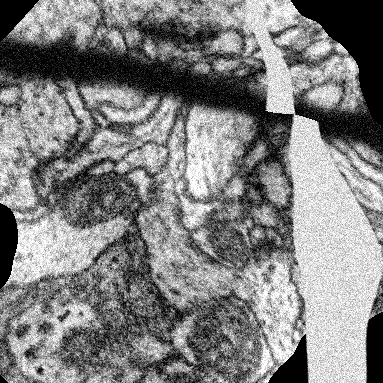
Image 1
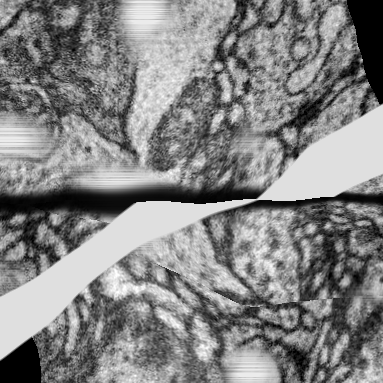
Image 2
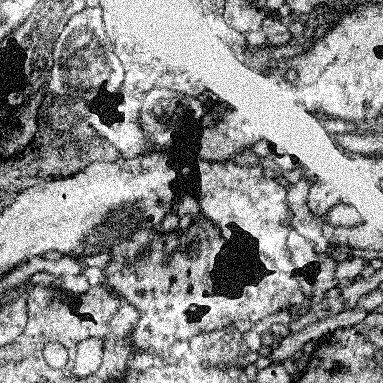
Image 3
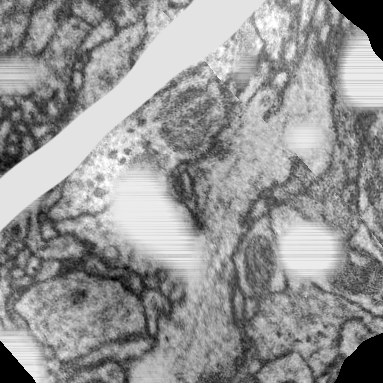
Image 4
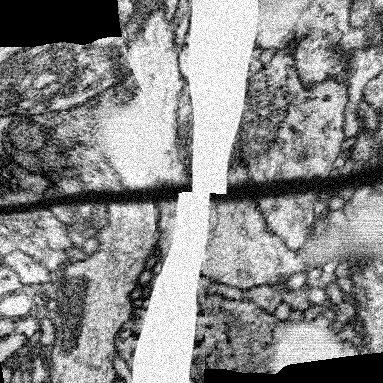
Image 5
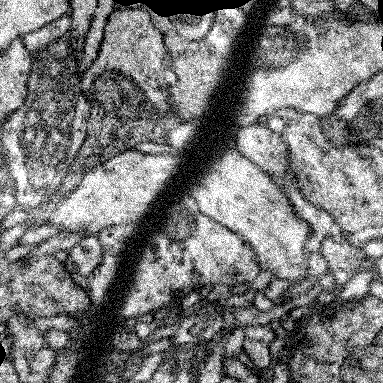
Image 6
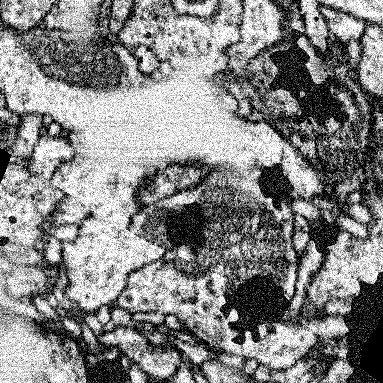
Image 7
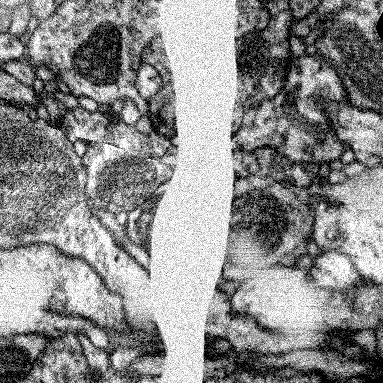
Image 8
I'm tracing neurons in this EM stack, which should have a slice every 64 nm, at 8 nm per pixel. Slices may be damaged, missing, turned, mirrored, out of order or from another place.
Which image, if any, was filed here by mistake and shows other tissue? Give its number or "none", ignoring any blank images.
8

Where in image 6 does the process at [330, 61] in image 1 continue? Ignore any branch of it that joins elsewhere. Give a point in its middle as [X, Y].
[349, 184]

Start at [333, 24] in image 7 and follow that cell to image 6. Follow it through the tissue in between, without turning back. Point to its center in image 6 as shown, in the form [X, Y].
[39, 39]

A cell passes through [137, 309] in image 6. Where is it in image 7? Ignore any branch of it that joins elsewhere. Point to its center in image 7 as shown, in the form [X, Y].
[223, 260]

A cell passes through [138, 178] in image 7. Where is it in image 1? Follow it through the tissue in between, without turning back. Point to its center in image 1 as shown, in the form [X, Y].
[214, 135]

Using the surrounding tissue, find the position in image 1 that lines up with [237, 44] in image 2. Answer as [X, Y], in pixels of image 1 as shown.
[22, 204]

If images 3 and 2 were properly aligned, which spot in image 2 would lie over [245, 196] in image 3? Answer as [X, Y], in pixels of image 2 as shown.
[178, 253]

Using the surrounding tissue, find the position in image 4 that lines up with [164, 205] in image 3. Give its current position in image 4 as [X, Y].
[198, 174]

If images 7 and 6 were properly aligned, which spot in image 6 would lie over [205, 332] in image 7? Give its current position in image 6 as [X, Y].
[163, 298]

